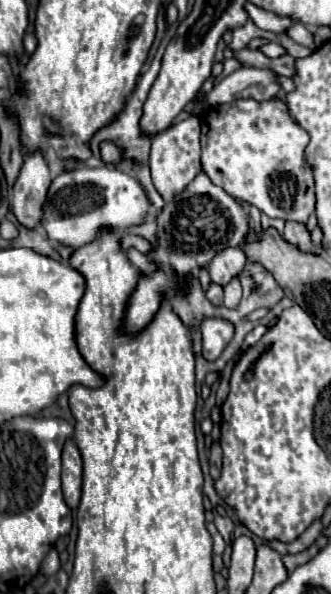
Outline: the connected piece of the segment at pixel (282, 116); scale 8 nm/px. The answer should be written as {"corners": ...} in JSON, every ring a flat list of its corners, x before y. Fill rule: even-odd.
{"corners":[[237,99,231,105,219,105,211,109,215,117,203,117,201,129,201,165,209,179,223,187,231,197,259,207,269,217,281,217,285,221,307,223,315,211,315,183,311,167,305,163,305,145,309,143,307,131,303,131,287,111,283,99,271,101,245,101],[283,175,291,175,297,183,295,201,291,207,281,207,273,201,273,183]]}

